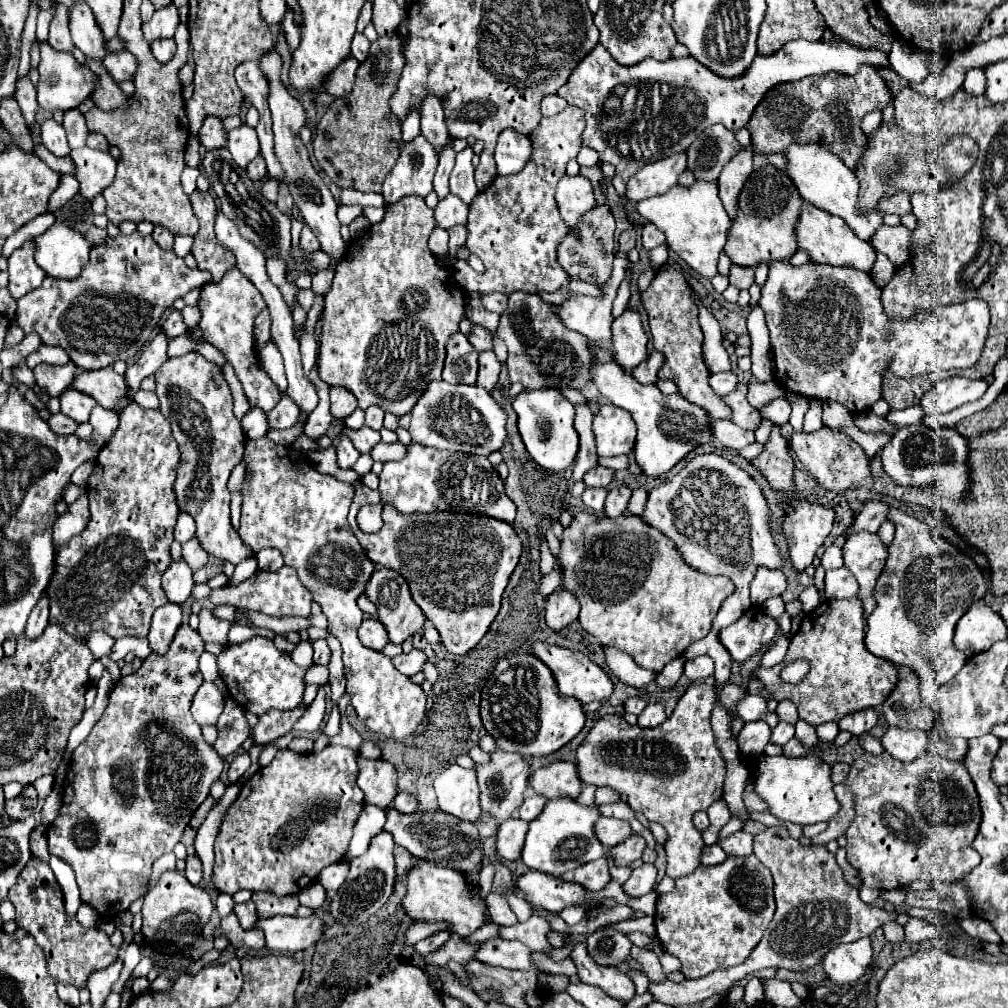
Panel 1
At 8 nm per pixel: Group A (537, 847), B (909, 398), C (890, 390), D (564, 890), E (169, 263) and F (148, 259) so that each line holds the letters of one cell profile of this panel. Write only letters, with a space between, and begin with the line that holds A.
A
B C
D
E F

